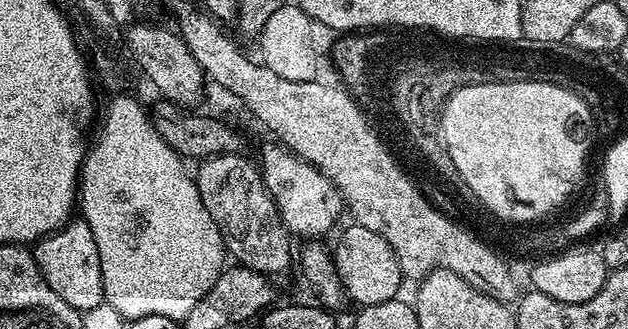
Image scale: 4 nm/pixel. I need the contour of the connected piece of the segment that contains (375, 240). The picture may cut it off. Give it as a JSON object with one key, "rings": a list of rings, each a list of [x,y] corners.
{"rings":[[[355,223],[349,224],[349,229],[339,230],[340,238],[334,244],[334,256],[338,267],[338,279],[342,279],[342,287],[349,302],[357,301],[357,306],[363,307],[374,303],[386,303],[397,296],[402,282],[399,261],[391,249],[390,243]]]}

